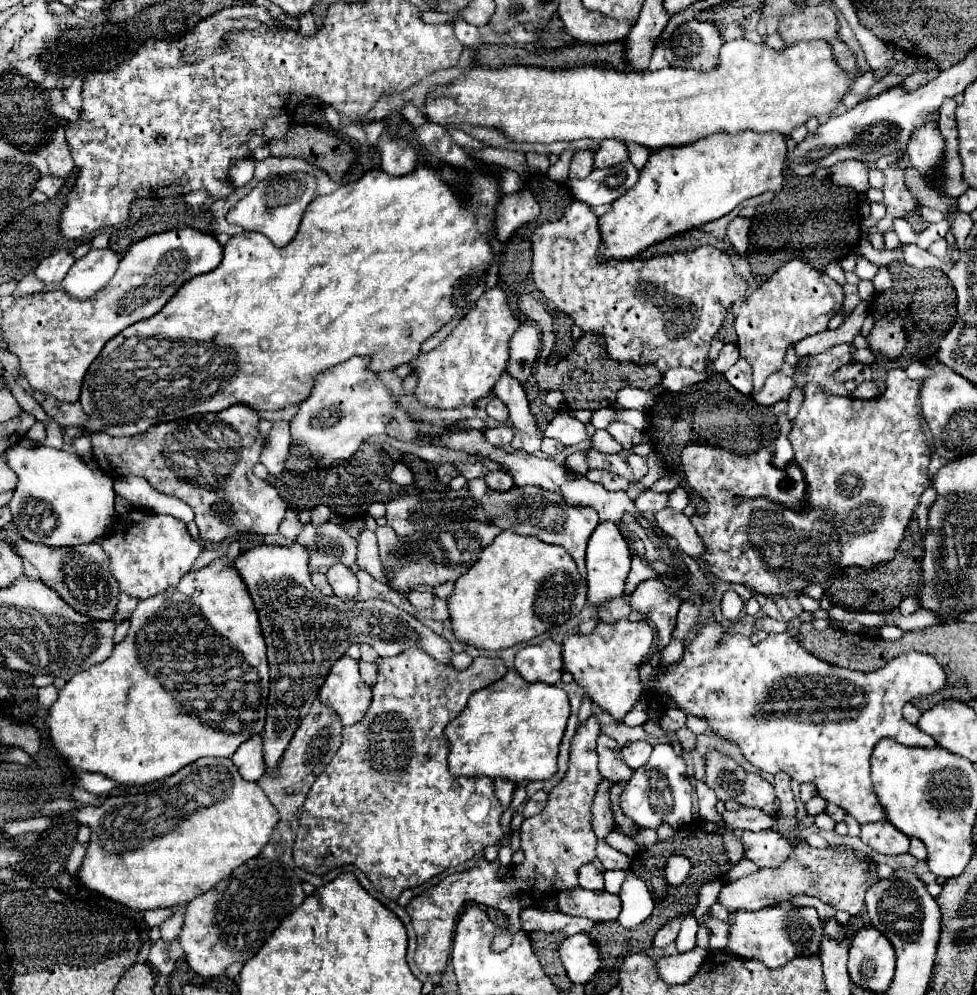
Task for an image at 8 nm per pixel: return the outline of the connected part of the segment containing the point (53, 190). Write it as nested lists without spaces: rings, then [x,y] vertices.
[[[42,177],[38,183],[36,183],[36,189],[40,191],[40,193],[44,193],[44,195],[48,195],[48,197],[54,197],[58,191],[60,191],[60,187],[62,187],[62,179],[58,179],[58,177]]]

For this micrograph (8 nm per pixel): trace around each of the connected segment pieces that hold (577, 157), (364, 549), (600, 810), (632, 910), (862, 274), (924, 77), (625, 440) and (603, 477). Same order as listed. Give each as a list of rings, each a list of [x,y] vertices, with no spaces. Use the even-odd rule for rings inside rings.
[[[576,151],[570,161],[570,179],[582,179],[594,169],[594,151]]]
[[[364,529],[360,533],[360,539],[358,539],[358,561],[356,563],[360,565],[360,569],[368,571],[372,577],[386,581],[386,575],[384,575],[380,559],[378,559],[378,541],[376,541],[376,533],[374,531]]]
[[[602,781],[602,787],[598,789],[598,799],[594,799],[594,811],[592,811],[592,823],[594,823],[594,833],[598,841],[604,841],[608,833],[614,831],[614,815],[610,809],[610,781]]]
[[[632,869],[626,871],[620,899],[622,899],[622,911],[620,911],[618,921],[622,927],[632,929],[632,927],[640,925],[646,917],[650,917],[652,907],[654,907],[652,895],[650,895],[646,883],[640,877],[636,877]]]
[[[858,255],[858,259],[856,259],[856,269],[854,269],[854,273],[860,277],[860,279],[874,279],[874,275],[876,275],[876,271],[878,271],[878,267],[874,265],[874,263],[870,263],[866,257],[862,257],[862,255]]]
[[[928,71],[928,73],[914,73],[910,77],[904,79],[902,87],[906,87],[906,91],[914,91],[918,87],[922,87],[924,83],[928,83],[930,79],[934,79],[934,75],[938,75],[938,71]]]
[[[614,423],[612,427],[608,427],[608,433],[622,445],[622,451],[630,451],[632,449],[632,437],[636,433],[634,427],[630,427],[626,423]]]
[[[590,469],[588,473],[586,473],[586,479],[590,479],[590,481],[596,481],[596,483],[602,483],[606,489],[610,489],[610,491],[626,491],[628,489],[628,481],[624,479],[624,477],[620,477],[620,475],[614,475],[614,473],[610,473],[610,471],[600,471],[600,469]]]

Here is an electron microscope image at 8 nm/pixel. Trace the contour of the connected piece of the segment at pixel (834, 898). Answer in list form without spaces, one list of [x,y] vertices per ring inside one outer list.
[[[800,843],[800,845],[796,845],[794,855],[790,855],[790,859],[782,867],[758,869],[756,873],[752,873],[748,877],[726,883],[722,887],[716,903],[720,903],[722,907],[726,907],[732,913],[738,909],[758,911],[762,907],[786,901],[792,895],[806,893],[806,895],[818,897],[822,903],[826,903],[834,909],[842,909],[842,911],[848,911],[850,915],[858,915],[864,907],[866,889],[872,883],[876,883],[878,879],[880,877],[876,873],[874,861],[860,851],[854,851],[854,849],[836,851],[832,847],[816,849],[816,847],[810,847],[808,843]]]

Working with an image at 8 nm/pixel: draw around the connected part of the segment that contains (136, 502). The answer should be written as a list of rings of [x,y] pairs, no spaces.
[[[118,477],[114,481],[116,495],[124,497],[128,503],[132,503],[136,509],[150,509],[156,513],[168,513],[184,523],[190,523],[194,519],[192,509],[182,500],[169,495],[162,495],[150,487],[150,483],[142,477]]]

